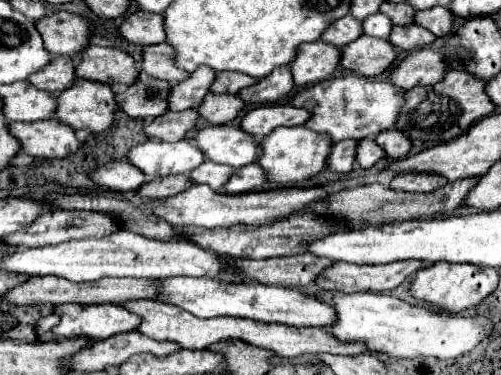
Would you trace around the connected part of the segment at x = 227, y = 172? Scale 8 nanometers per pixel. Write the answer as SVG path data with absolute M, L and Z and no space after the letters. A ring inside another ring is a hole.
M207 160L199 168L195 168L189 176L195 184L209 184L211 188L221 190L233 172L235 172L235 168L231 168L231 166L223 166L223 164L215 164L215 162Z

